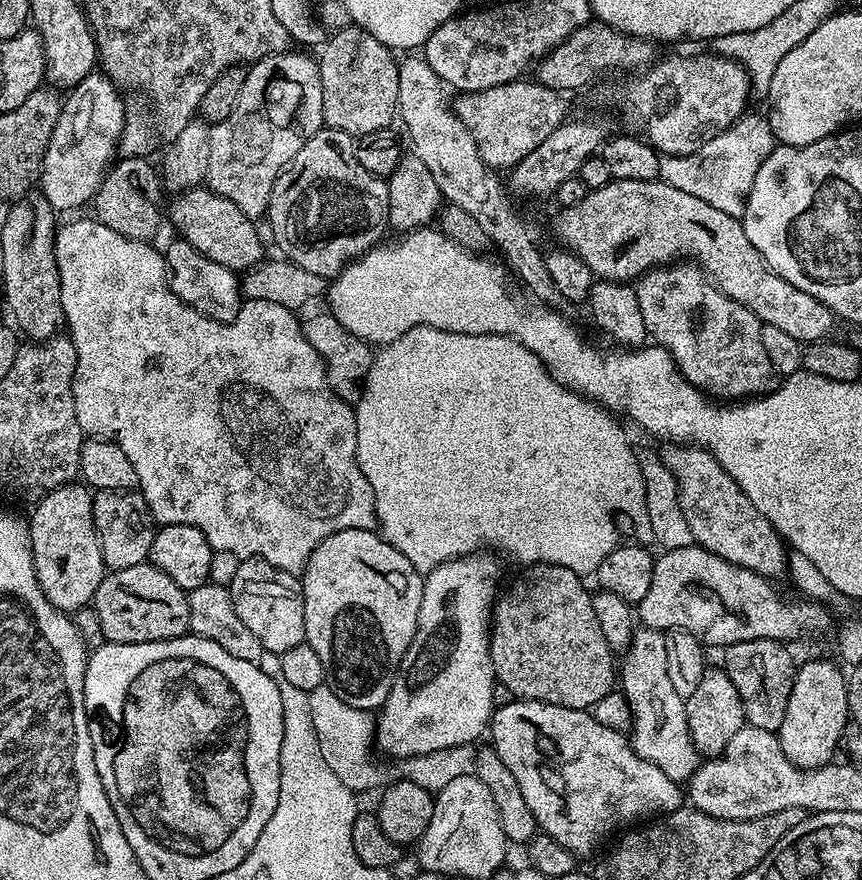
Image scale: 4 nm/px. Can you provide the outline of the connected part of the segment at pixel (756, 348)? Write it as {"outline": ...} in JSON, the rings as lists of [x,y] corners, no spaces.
{"outline":[[[673,262],[667,266],[650,268],[643,276],[635,281],[634,287],[638,294],[638,306],[642,306],[642,319],[646,321],[646,330],[648,331],[649,337],[651,337],[659,347],[665,348],[666,351],[672,355],[680,373],[684,375],[695,388],[699,388],[705,396],[715,398],[720,402],[740,402],[745,398],[766,396],[780,385],[782,378],[774,370],[774,366],[770,366],[770,358],[766,358],[766,349],[762,347],[762,334],[760,333],[762,325],[760,319],[750,310],[746,310],[746,306],[734,302],[734,298],[730,298],[723,290],[711,283],[708,277],[705,276],[703,268],[692,262]]]}

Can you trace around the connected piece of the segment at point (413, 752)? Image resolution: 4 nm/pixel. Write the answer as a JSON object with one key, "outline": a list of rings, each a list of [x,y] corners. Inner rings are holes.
{"outline":[[[469,554],[457,560],[447,560],[424,576],[422,606],[418,610],[418,626],[400,668],[396,671],[390,694],[375,717],[374,744],[396,760],[411,761],[413,756],[425,756],[463,744],[475,745],[480,735],[487,733],[494,711],[492,687],[498,682],[488,653],[488,637],[492,606],[496,603],[496,560],[492,554]]]}

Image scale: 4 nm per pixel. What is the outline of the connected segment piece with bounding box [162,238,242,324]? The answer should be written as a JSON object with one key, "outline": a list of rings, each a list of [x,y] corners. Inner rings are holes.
{"outline":[[[179,238],[173,239],[173,244],[168,249],[163,249],[164,265],[168,267],[168,284],[194,310],[201,312],[203,316],[209,316],[223,324],[234,322],[238,318],[238,310],[242,303],[242,280],[237,273],[232,272],[226,266],[218,266],[218,262],[210,262],[190,242]]]}

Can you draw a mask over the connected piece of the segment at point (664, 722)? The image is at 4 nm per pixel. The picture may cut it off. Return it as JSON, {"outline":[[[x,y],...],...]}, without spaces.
{"outline":[[[645,627],[632,635],[632,640],[622,653],[624,661],[619,661],[618,664],[618,688],[632,706],[632,748],[639,756],[646,758],[646,762],[654,762],[654,766],[658,766],[658,770],[662,770],[666,778],[687,782],[700,767],[702,757],[686,726],[685,697],[674,694],[674,685],[666,670],[664,638],[665,633]]]}

